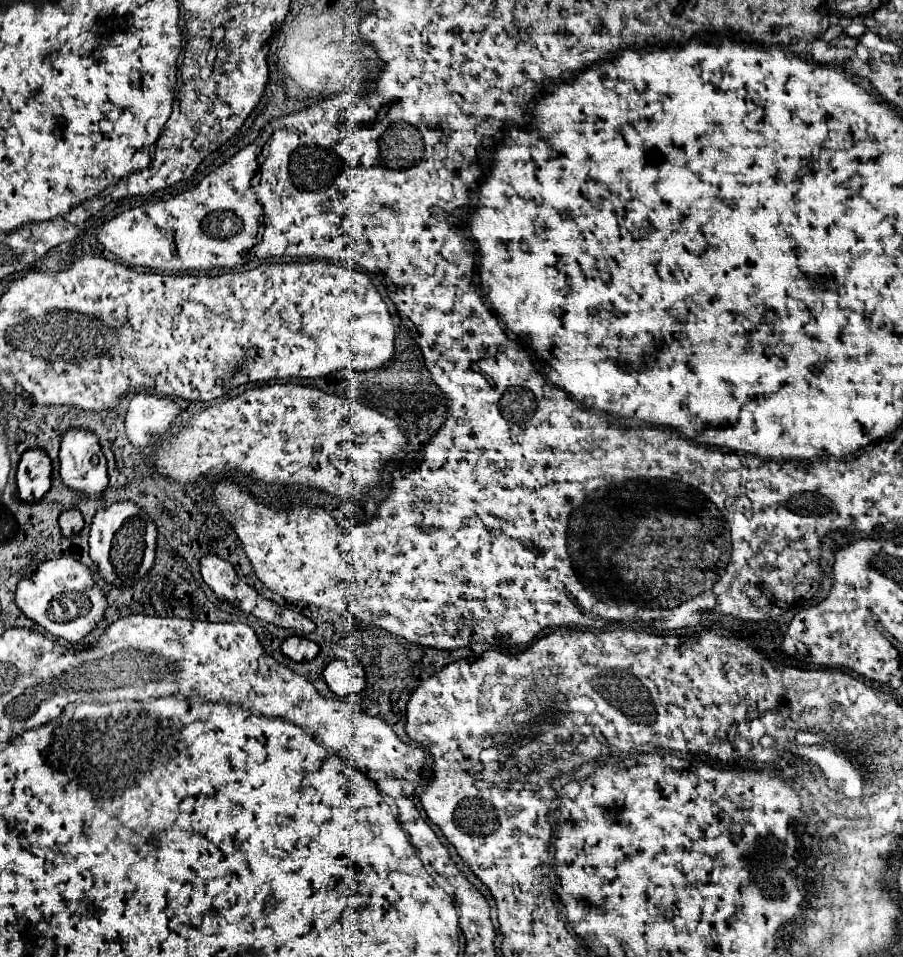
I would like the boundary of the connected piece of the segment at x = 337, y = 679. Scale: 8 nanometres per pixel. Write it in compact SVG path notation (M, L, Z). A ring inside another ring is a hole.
M334 660L324 670L324 680L338 697L357 694L366 686L364 668L358 660Z

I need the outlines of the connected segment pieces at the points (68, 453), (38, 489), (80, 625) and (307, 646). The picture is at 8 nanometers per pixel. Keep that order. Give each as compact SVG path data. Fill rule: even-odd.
M72 428L64 434L60 446L60 476L68 488L88 496L100 496L106 490L106 458L94 432Z
M30 448L18 462L18 492L24 502L38 502L50 490L52 462L44 450Z
M70 556L42 562L34 574L22 578L16 590L16 604L30 620L68 642L80 642L86 634L90 634L104 618L104 612L108 608L106 594L92 580L88 566Z
M290 636L282 642L282 652L296 662L308 662L318 654L318 644L302 636Z

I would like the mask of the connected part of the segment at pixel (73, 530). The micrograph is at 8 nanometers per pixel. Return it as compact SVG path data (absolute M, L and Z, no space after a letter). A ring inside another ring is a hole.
M72 508L72 510L64 510L60 514L60 528L62 528L62 534L64 536L72 536L72 534L78 534L84 526L84 520L82 520L82 514L80 510Z

